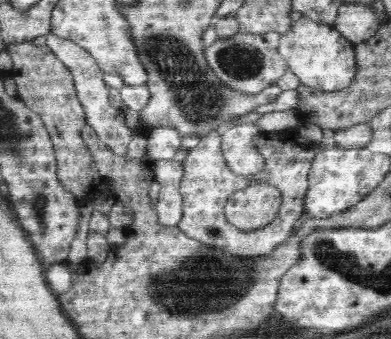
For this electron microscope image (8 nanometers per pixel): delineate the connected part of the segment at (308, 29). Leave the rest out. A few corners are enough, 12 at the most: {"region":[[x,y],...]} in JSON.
{"region":[[304,16],[279,53],[302,85],[346,88],[354,44]]}

